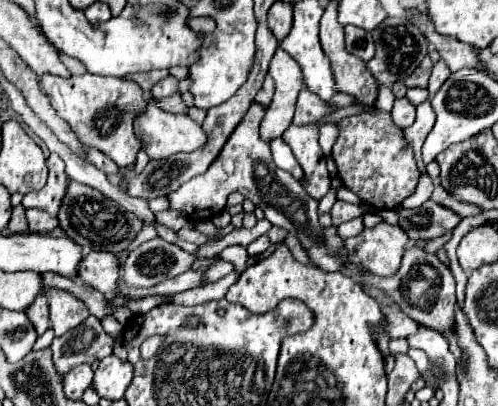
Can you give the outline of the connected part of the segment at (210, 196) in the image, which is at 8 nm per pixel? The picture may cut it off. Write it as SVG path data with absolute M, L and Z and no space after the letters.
M252 101L248 113L244 115L240 125L230 135L228 143L224 145L216 163L212 163L206 173L192 177L192 181L186 181L184 185L180 185L176 191L172 191L168 195L170 209L188 215L194 221L210 219L212 215L198 215L198 211L220 213L226 205L228 195L238 191L246 199L250 199L254 205L262 207L266 219L272 225L284 227L292 235L296 235L300 239L300 243L308 249L310 259L322 271L340 271L340 259L330 257L328 249L330 249L330 253L340 251L342 257L346 259L346 249L342 245L342 239L336 235L336 229L322 229L320 227L318 213L316 213L318 201L312 199L308 193L304 197L304 189L302 189L300 181L296 181L288 171L274 165L272 151L270 151L270 141L264 141L260 137L260 121L264 119L264 113L266 113L266 107Z

